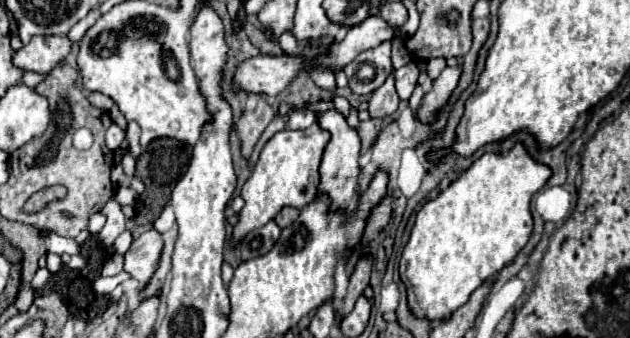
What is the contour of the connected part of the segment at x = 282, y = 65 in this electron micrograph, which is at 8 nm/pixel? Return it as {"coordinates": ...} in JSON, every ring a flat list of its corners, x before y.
{"coordinates":[[256,55,236,67,232,89,258,95,278,95,296,77,298,69,302,69,302,61,296,57]]}

